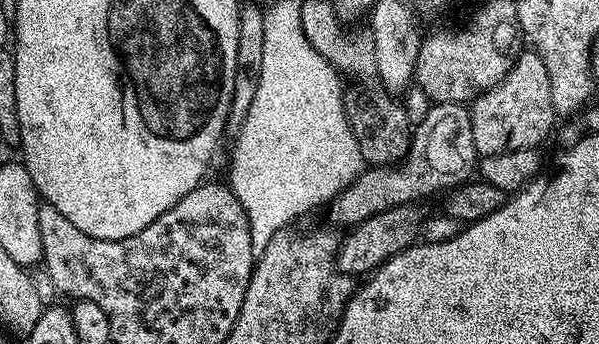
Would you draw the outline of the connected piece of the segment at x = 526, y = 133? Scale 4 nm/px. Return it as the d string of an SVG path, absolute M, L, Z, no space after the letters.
M525 50L514 59L511 70L491 90L472 101L469 108L471 118L471 135L475 137L475 146L481 156L494 156L511 150L537 148L553 132L553 120L558 119L551 102L551 82L547 78L547 66L543 66L543 58L535 50Z

